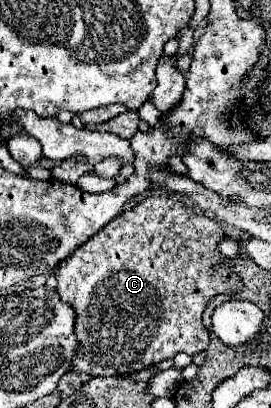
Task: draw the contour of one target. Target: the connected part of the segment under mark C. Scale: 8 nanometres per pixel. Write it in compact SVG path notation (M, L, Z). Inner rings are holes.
M148 197L140 203L136 203L134 207L126 209L124 213L120 213L116 219L112 219L100 233L96 233L94 237L90 237L90 241L86 241L84 245L76 247L74 253L70 257L66 257L64 261L60 261L58 265L58 271L56 271L56 277L58 277L58 293L60 293L60 299L70 303L76 311L76 337L78 337L78 353L72 361L72 369L78 371L80 375L90 375L90 377L108 377L108 375L128 375L128 373L134 373L134 371L142 371L154 363L160 363L164 359L172 359L176 353L180 351L186 351L188 355L196 355L200 351L204 351L208 347L208 331L202 323L202 311L206 307L206 303L214 297L214 295L236 295L240 289L242 289L242 279L232 271L232 263L230 259L224 259L222 253L218 251L218 245L222 239L226 239L228 235L224 233L224 227L208 217L206 213L202 211L196 211L194 207L188 207L184 205L182 201L174 199L174 197ZM218 265L224 265L226 267L226 277L216 277L214 275L214 269Z

